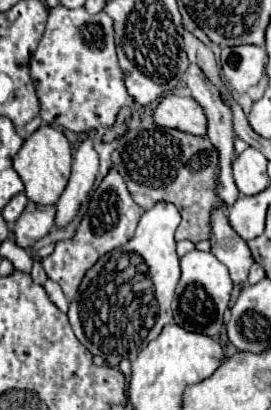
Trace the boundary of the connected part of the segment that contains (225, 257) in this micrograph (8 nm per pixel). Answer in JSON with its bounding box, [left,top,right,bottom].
[211,209,253,287]

